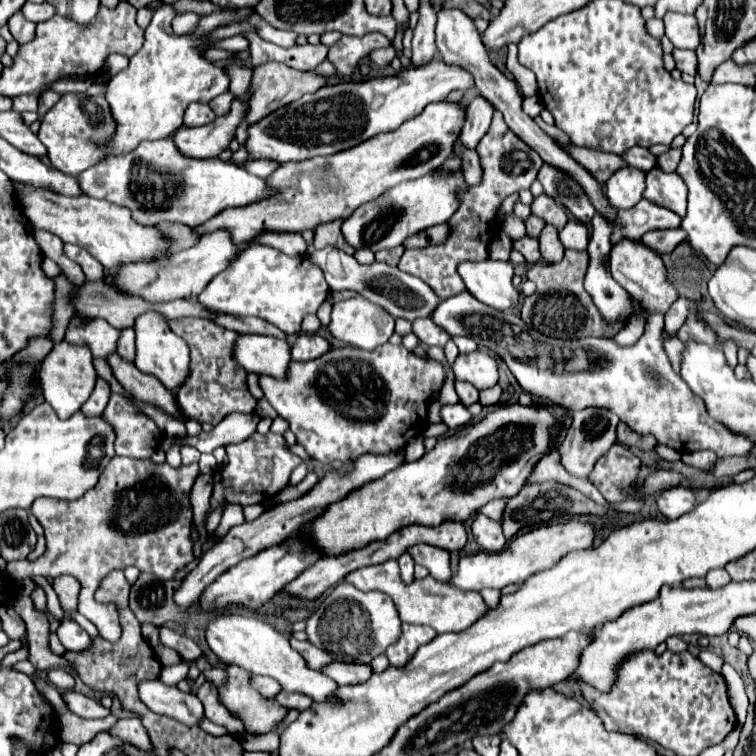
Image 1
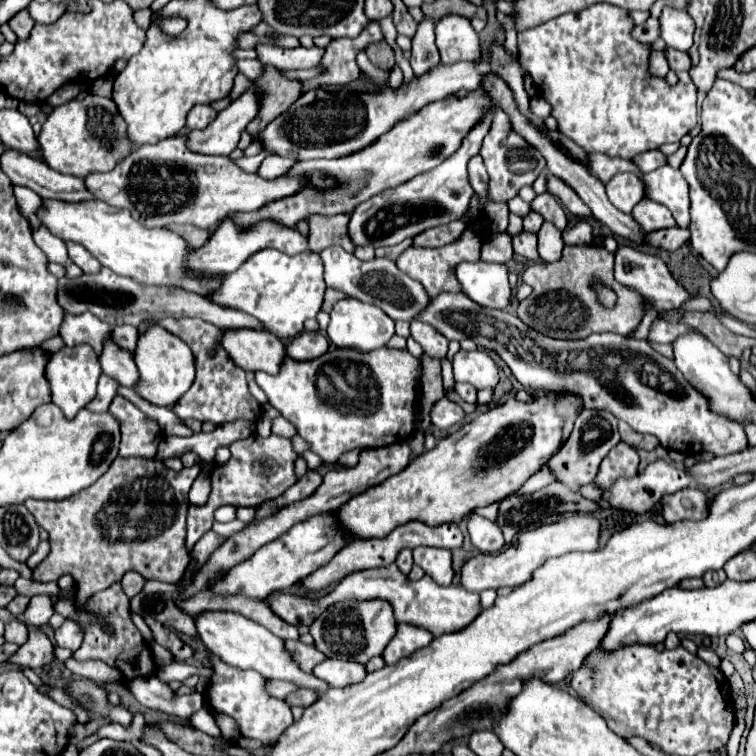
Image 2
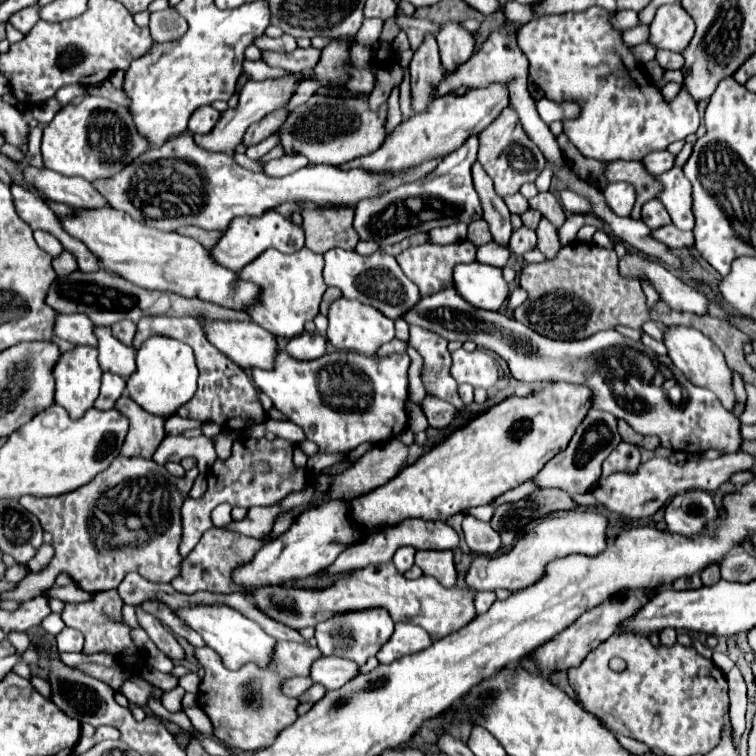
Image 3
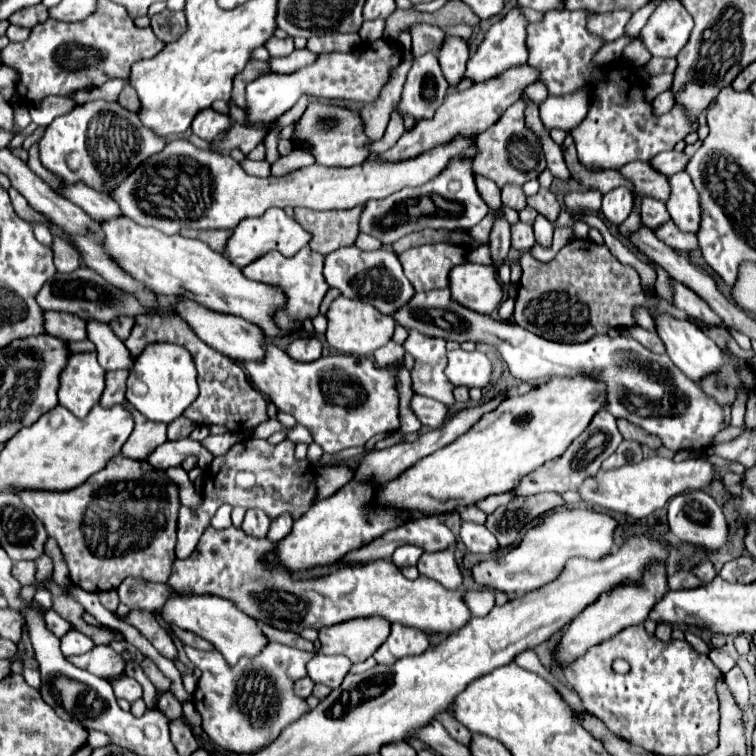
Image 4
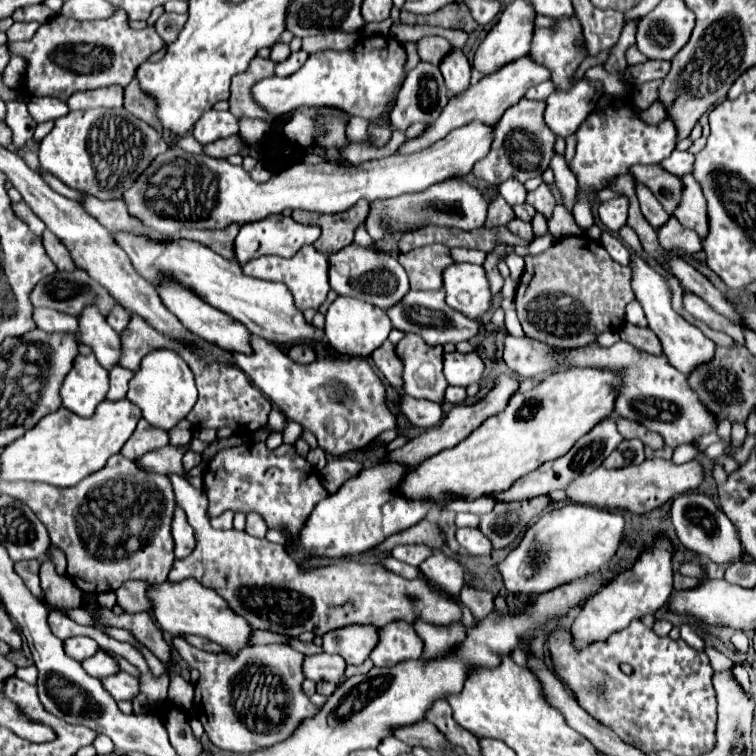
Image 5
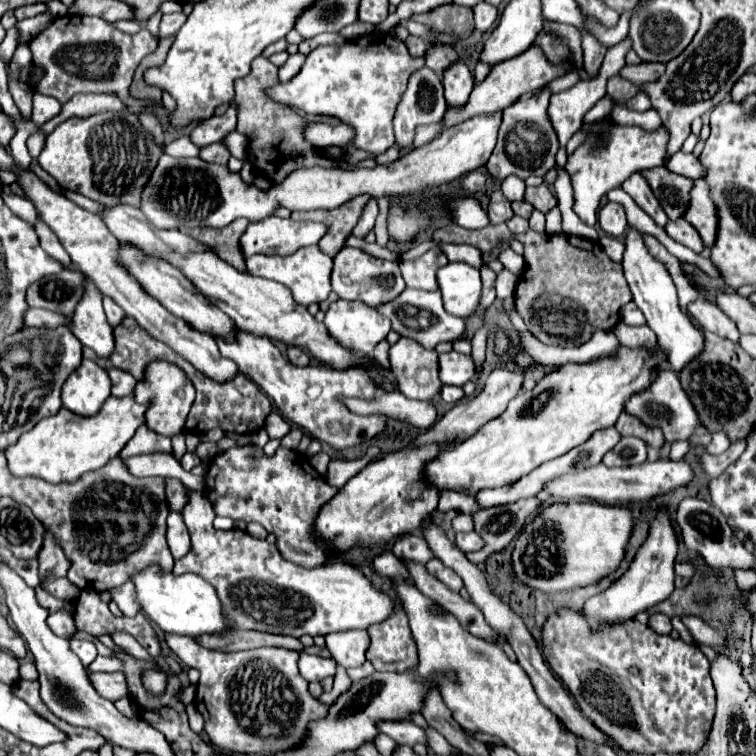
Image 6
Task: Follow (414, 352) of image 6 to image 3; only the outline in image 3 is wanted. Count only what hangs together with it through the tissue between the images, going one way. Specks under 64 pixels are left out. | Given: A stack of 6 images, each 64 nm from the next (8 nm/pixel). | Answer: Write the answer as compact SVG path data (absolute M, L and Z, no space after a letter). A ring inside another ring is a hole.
M410 328L410 340L408 346L416 348L420 356L424 358L424 366L420 372L424 390L440 400L446 400L454 404L456 408L462 408L460 396L456 396L458 384L448 376L450 368L450 352L448 342L442 336L436 336L434 332L424 332L424 328Z

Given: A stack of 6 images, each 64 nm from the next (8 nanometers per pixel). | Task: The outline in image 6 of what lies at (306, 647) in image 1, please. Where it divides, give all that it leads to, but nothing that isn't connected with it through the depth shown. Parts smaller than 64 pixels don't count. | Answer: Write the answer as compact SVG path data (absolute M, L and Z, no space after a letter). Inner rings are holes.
M166 634L170 650L200 672L196 708L204 716L210 742L238 754L286 752L304 742L308 722L328 716L330 706L308 692L308 682L298 672L298 652L284 648L256 648L244 652L220 652L204 648L194 636Z

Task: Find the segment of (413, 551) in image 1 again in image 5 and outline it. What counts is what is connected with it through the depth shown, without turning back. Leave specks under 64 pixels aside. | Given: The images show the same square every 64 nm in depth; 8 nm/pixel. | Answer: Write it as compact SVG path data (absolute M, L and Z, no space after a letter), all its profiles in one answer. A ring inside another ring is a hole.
M436 552L424 564L420 564L420 570L450 594L460 594L464 586L464 574L460 572L460 568L456 568L456 564L452 564L452 560L444 560L442 552Z

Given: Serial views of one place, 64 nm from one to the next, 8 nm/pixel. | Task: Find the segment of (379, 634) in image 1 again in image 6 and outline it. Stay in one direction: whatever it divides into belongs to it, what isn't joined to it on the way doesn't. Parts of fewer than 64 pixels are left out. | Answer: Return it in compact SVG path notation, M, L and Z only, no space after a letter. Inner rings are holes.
M334 632L332 636L326 636L326 648L340 666L362 666L368 650L368 632Z

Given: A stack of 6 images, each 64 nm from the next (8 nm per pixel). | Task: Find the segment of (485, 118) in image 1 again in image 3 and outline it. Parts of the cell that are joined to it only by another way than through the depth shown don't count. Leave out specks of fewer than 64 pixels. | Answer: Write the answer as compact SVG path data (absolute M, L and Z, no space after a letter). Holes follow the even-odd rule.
M470 138L458 150L448 154L432 176L416 182L400 186L380 198L362 200L356 206L354 228L362 240L376 240L380 246L402 242L406 236L416 232L430 232L432 228L450 226L454 222L470 224L482 218L482 204L472 184L472 164L478 154L478 138Z

